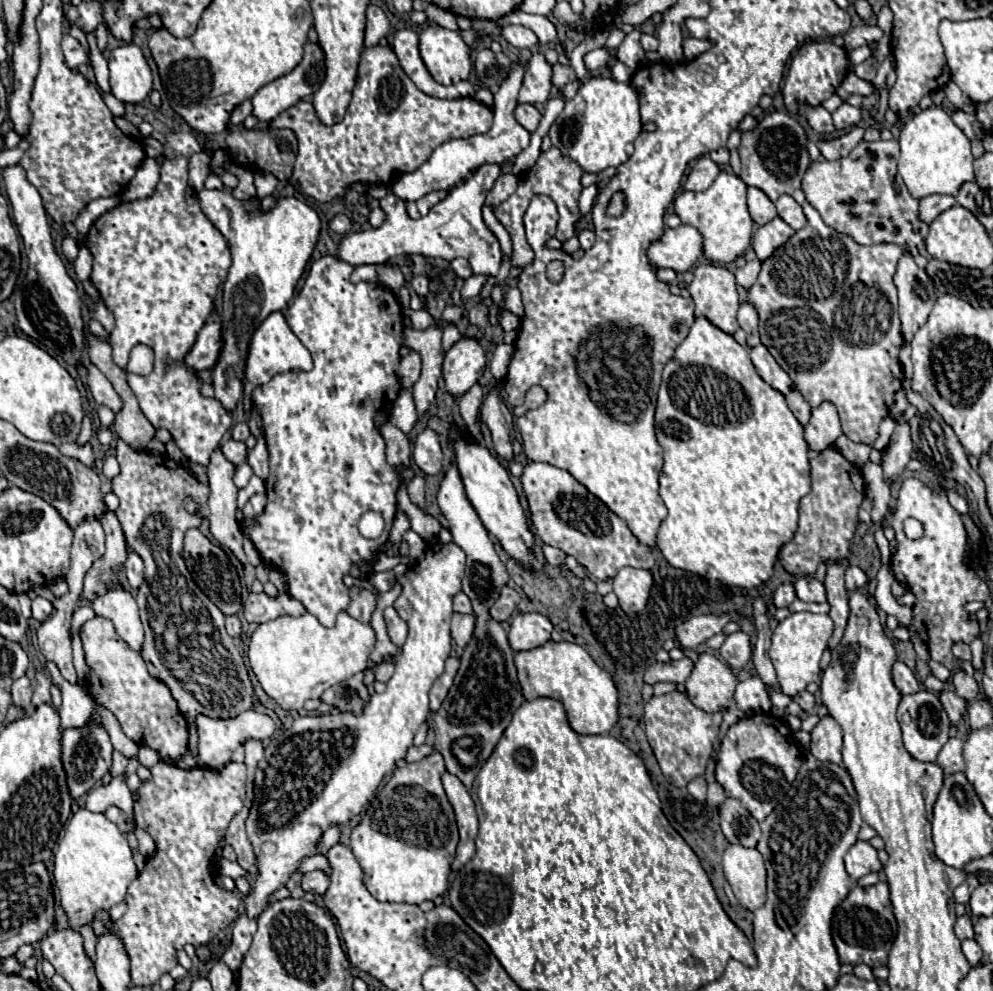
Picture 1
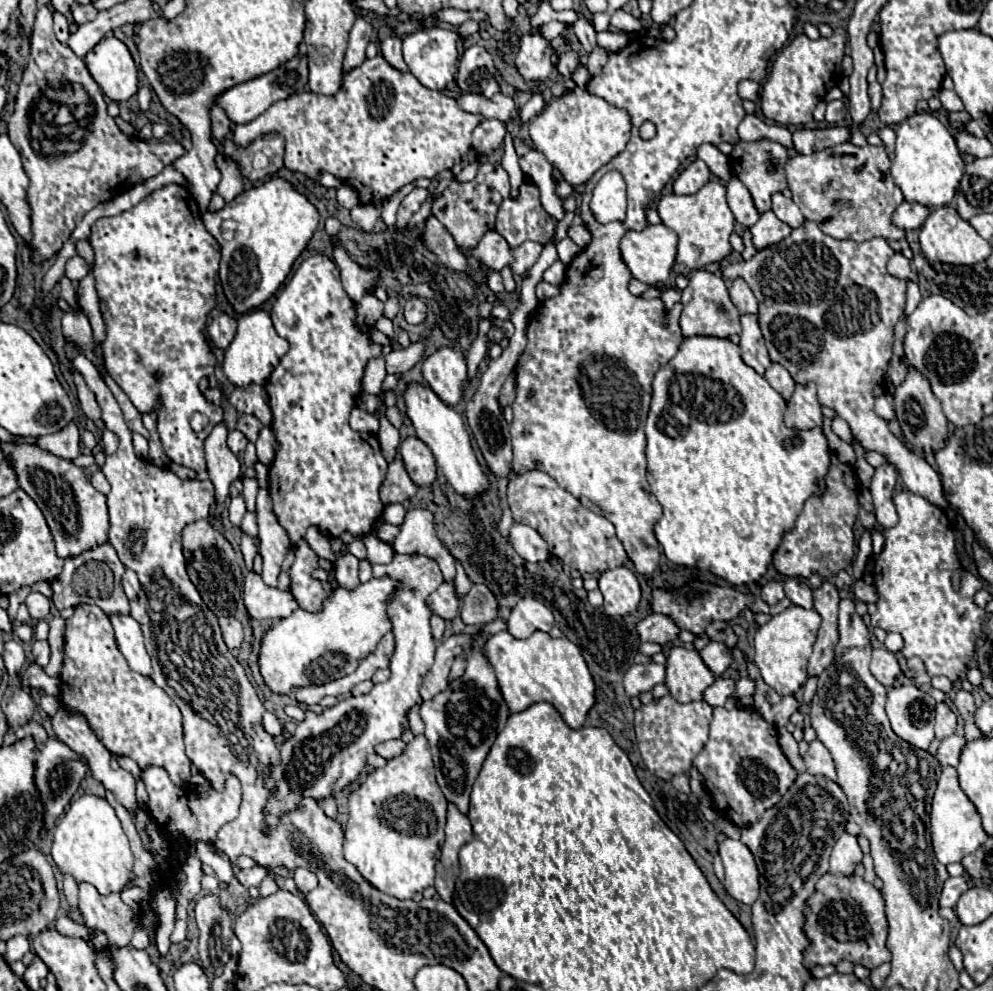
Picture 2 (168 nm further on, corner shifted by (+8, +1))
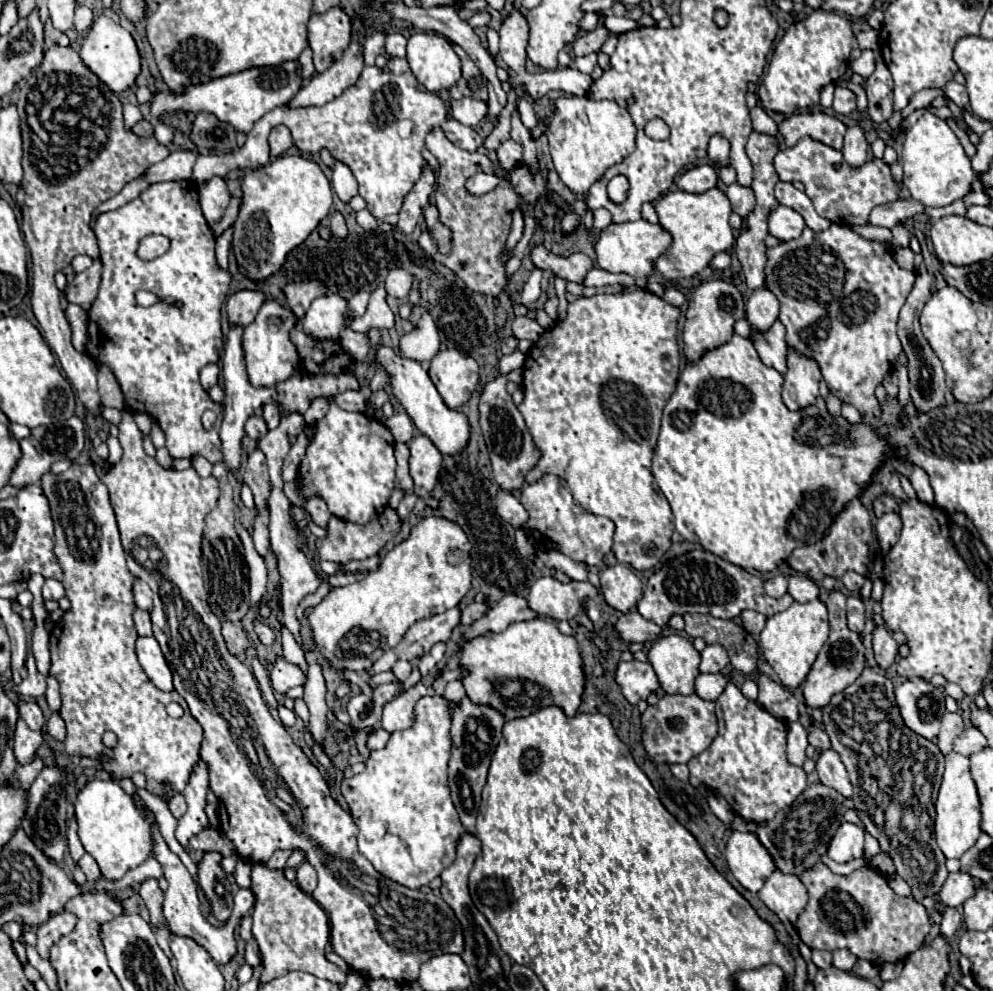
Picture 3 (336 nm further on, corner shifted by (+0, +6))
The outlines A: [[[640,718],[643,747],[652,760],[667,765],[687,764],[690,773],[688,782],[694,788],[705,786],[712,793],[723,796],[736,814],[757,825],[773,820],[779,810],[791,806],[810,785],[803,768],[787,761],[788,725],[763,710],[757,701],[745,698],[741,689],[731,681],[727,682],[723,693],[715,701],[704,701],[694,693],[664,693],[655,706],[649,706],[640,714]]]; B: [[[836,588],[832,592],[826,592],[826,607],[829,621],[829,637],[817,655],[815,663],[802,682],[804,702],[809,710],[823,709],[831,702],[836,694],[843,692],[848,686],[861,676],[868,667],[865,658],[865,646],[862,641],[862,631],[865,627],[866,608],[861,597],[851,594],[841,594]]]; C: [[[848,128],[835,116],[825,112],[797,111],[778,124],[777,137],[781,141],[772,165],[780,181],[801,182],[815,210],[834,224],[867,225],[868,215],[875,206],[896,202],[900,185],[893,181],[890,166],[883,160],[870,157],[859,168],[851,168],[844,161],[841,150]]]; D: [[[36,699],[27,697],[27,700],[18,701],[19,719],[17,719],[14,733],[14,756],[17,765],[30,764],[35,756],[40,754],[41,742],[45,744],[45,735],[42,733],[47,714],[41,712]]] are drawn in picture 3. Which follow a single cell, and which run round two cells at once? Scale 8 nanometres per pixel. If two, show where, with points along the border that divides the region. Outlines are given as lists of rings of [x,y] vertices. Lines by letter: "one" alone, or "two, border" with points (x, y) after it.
A: two, border (714, 701), (717, 719), (716, 733), (708, 747), (695, 755), (687, 764)
B: two, border (847, 594), (845, 601), (846, 621), (848, 627), (860, 636)
C: two, border (781, 146), (793, 145), (801, 137), (809, 134), (840, 151)
D: two, border (20, 716), (31, 729), (41, 731)

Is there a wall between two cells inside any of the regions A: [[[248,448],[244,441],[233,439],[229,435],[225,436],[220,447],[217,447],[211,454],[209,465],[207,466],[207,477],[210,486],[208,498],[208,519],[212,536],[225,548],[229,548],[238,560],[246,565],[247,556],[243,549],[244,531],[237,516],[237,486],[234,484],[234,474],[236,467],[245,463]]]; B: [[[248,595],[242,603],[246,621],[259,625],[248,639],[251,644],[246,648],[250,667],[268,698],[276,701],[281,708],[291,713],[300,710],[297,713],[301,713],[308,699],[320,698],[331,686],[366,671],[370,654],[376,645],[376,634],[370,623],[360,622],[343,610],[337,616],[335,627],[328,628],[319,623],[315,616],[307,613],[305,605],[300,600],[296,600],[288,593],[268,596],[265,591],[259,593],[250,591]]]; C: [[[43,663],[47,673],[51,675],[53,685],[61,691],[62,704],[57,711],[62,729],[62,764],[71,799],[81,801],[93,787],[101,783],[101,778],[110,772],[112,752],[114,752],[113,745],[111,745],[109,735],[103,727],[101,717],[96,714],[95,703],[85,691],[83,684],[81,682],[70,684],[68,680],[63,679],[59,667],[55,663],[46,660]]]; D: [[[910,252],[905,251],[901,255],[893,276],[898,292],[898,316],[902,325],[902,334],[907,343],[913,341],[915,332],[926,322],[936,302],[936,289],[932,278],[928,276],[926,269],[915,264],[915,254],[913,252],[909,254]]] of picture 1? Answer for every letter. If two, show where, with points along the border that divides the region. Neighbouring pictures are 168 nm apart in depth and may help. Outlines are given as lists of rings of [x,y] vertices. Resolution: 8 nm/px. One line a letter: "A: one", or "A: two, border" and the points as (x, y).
A: two, border (220, 447), (219, 449), (236, 466)
B: two, border (306, 613), (296, 616), (279, 615), (259, 625)
C: two, border (95, 712), (91, 716), (91, 720), (84, 725), (66, 728), (62, 731)
D: one

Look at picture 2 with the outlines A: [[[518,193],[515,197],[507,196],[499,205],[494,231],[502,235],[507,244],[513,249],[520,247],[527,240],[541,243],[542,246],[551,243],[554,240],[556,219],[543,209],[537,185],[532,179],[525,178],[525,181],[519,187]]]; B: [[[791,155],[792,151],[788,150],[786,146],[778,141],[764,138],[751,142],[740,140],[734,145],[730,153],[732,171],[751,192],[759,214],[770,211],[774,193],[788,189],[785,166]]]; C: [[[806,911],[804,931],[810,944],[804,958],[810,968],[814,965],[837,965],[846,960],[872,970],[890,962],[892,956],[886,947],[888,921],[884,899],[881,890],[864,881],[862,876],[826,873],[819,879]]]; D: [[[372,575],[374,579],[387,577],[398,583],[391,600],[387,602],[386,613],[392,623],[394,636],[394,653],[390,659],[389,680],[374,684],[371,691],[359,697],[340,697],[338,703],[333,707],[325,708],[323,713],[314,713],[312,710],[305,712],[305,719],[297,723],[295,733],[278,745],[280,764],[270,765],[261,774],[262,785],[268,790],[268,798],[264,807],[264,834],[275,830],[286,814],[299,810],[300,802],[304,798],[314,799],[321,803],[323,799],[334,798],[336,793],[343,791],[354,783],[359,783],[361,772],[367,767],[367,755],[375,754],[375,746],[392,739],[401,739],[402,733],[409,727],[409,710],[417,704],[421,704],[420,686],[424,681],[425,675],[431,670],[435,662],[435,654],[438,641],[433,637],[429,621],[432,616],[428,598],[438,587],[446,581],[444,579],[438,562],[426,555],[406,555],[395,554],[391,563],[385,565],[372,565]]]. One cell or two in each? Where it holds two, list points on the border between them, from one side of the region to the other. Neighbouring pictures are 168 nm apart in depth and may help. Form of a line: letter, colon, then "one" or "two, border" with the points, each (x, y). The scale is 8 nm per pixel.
A: one
B: one
C: one
D: one

